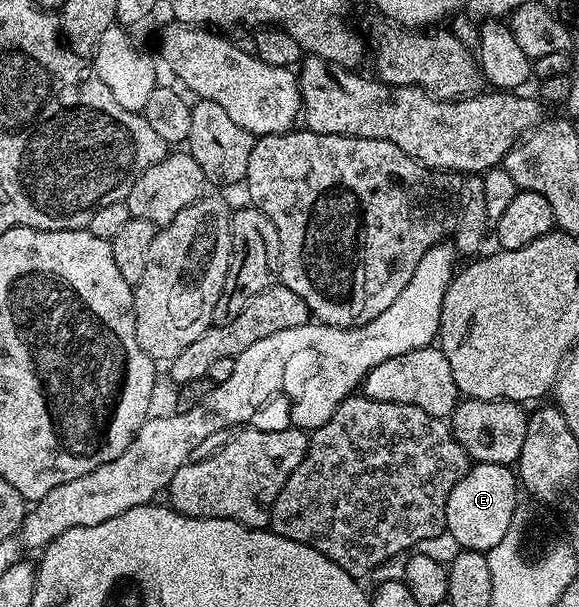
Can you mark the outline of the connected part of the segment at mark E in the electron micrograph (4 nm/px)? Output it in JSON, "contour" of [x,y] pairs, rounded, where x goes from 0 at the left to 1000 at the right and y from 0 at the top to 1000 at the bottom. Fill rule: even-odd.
{"contour":[[[820,763],[807,774],[803,786],[782,799],[782,812],[775,812],[775,832],[769,832],[770,880],[781,881],[803,908],[839,911],[851,904],[867,886],[876,885],[893,847],[889,806],[893,783],[881,768]]]}

